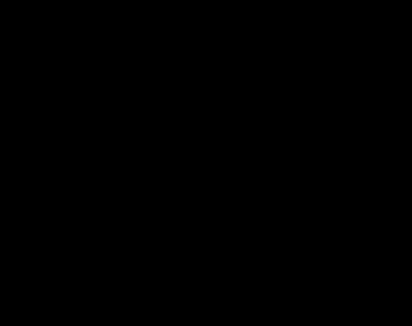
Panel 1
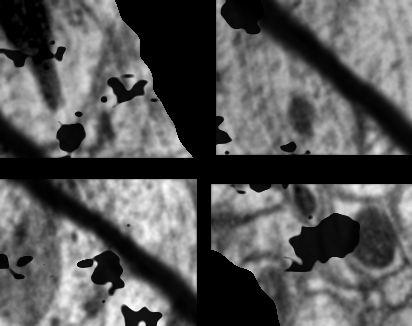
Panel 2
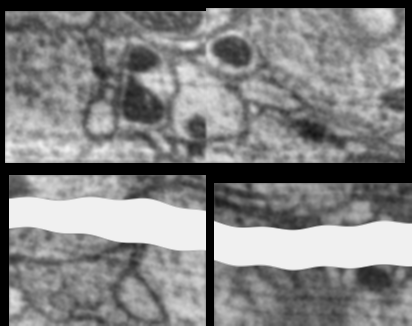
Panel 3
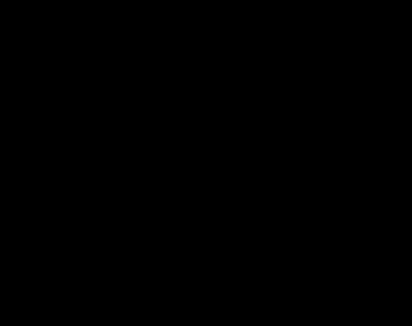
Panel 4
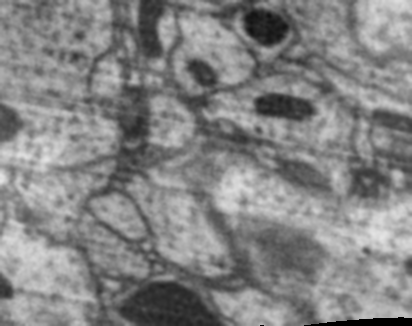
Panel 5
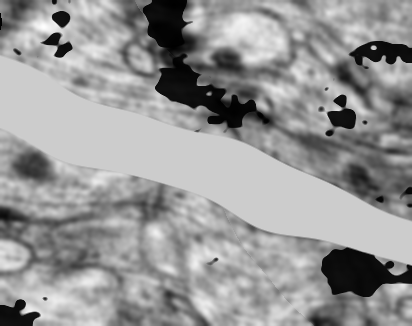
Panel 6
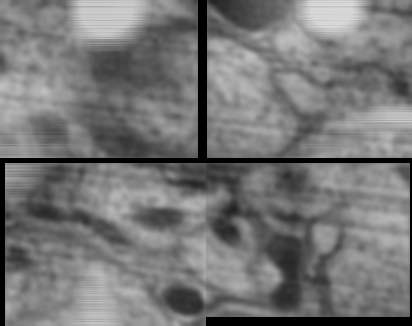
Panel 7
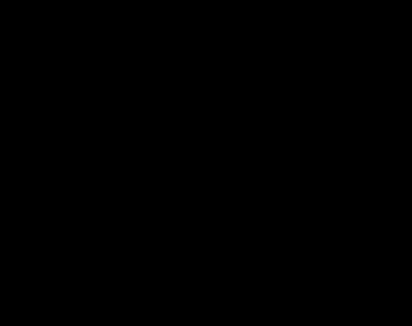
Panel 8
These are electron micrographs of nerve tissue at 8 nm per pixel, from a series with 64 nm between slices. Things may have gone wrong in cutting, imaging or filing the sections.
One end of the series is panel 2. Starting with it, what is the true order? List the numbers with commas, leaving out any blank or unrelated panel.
2, 6, 3, 7, 5

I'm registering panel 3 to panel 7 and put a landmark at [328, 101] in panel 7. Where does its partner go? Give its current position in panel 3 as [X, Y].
[102, 286]

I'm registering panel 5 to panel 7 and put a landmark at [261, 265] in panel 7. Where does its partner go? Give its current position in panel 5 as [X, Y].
[176, 44]

